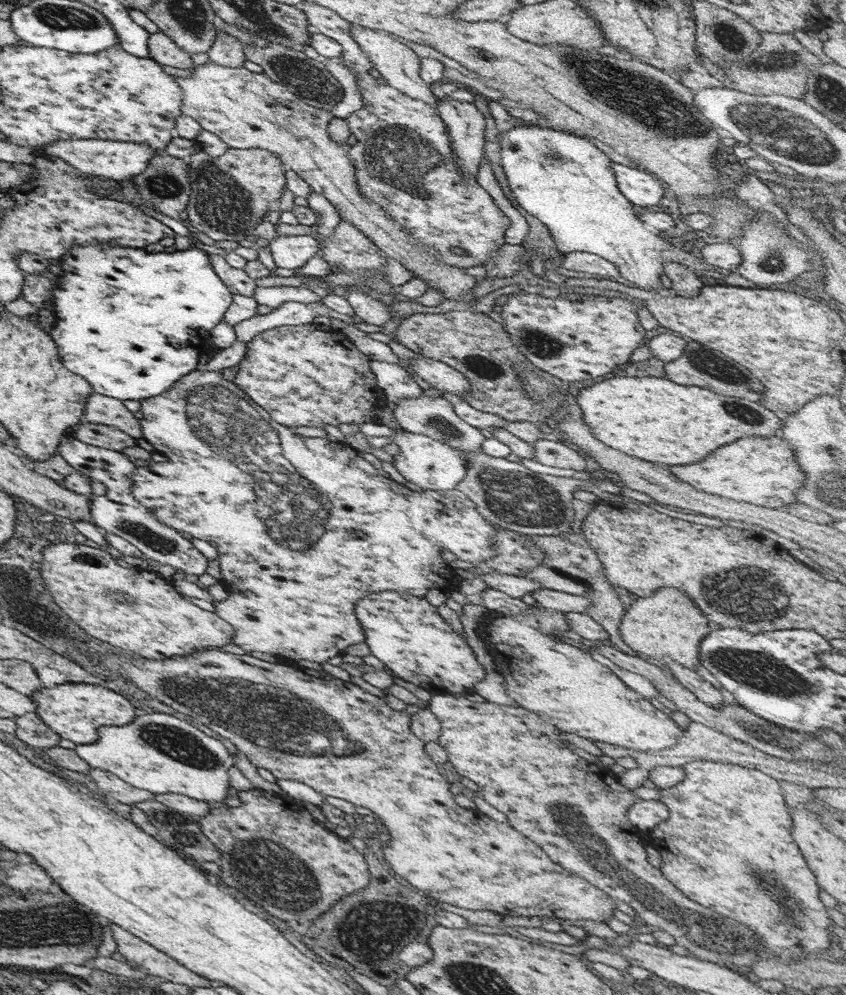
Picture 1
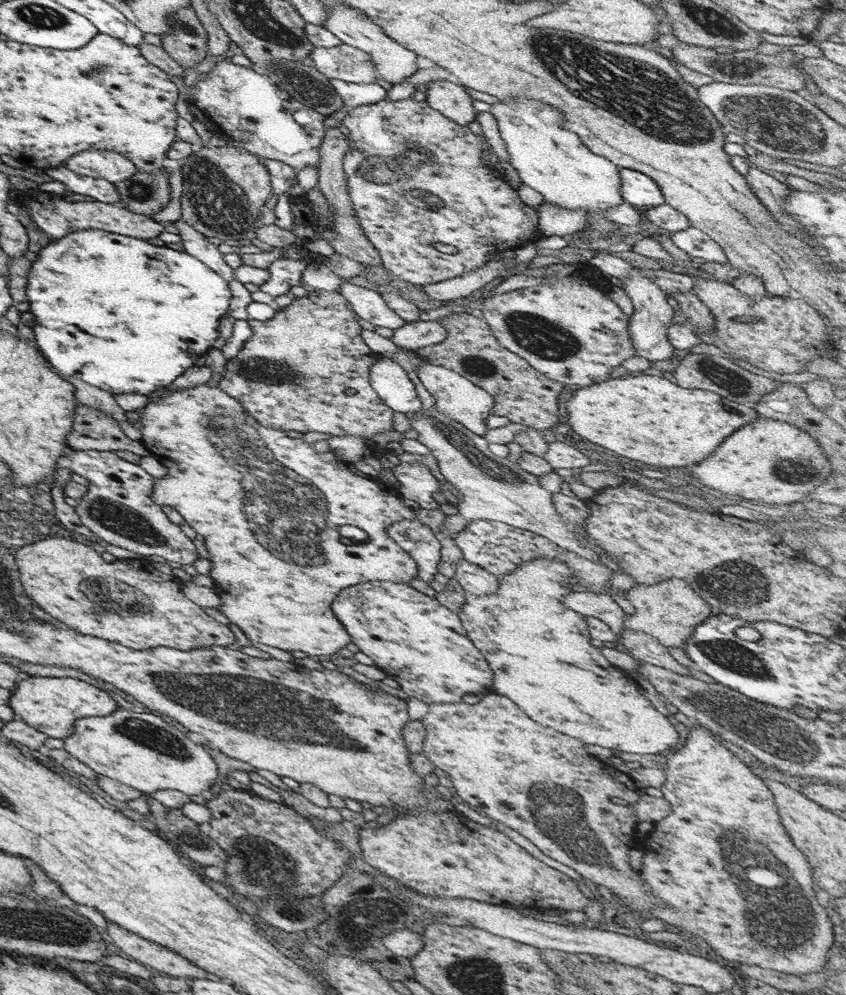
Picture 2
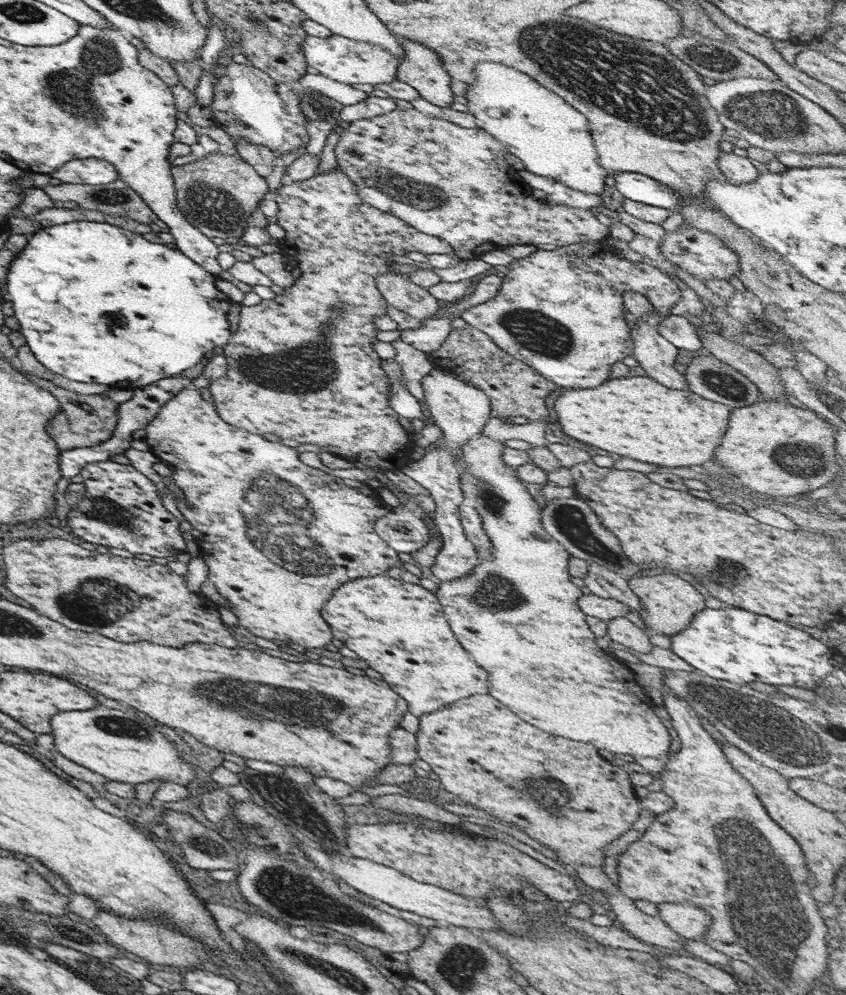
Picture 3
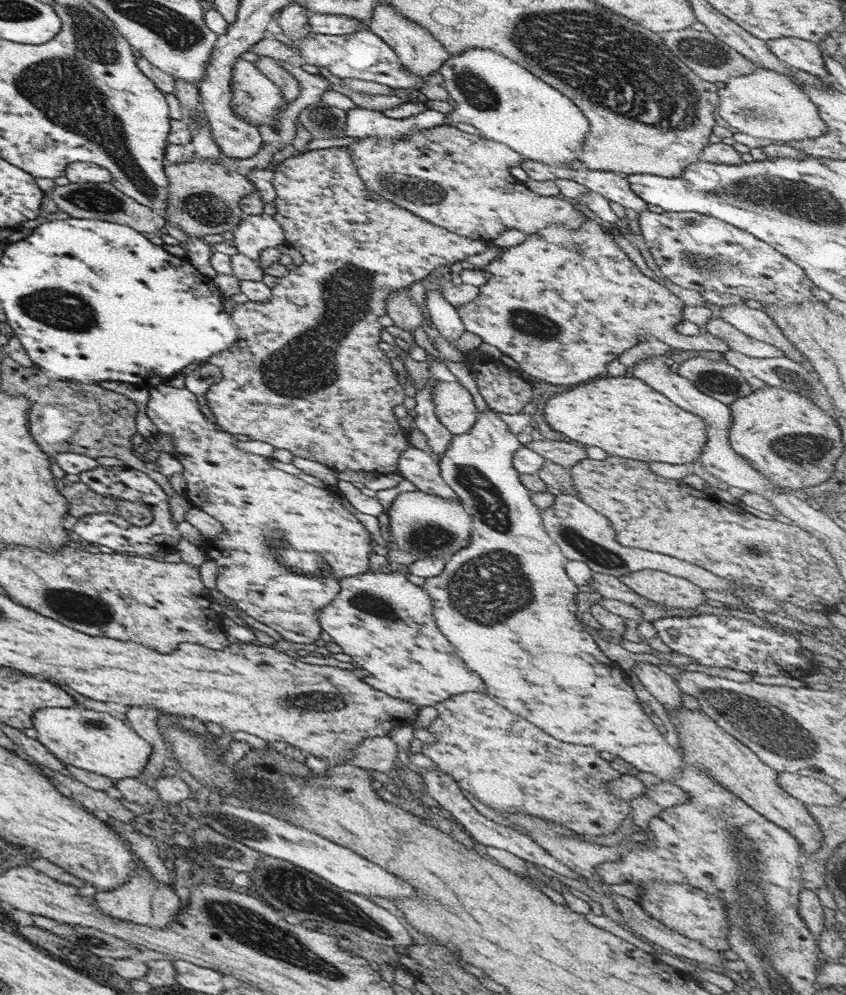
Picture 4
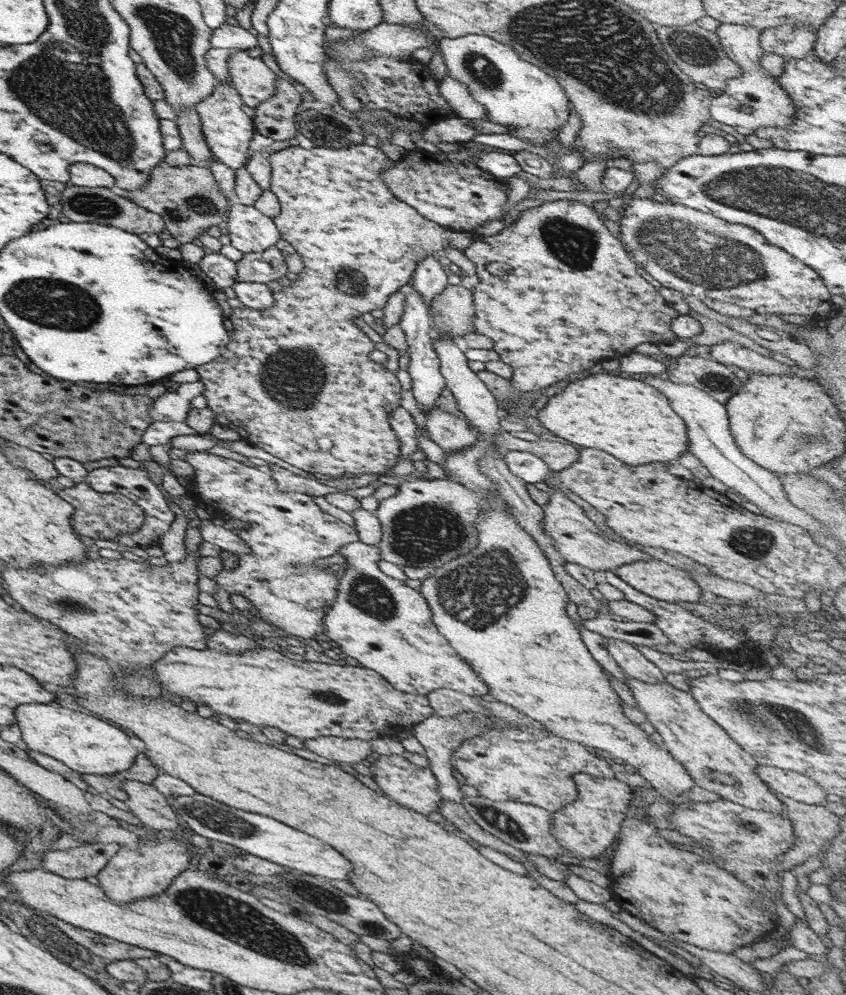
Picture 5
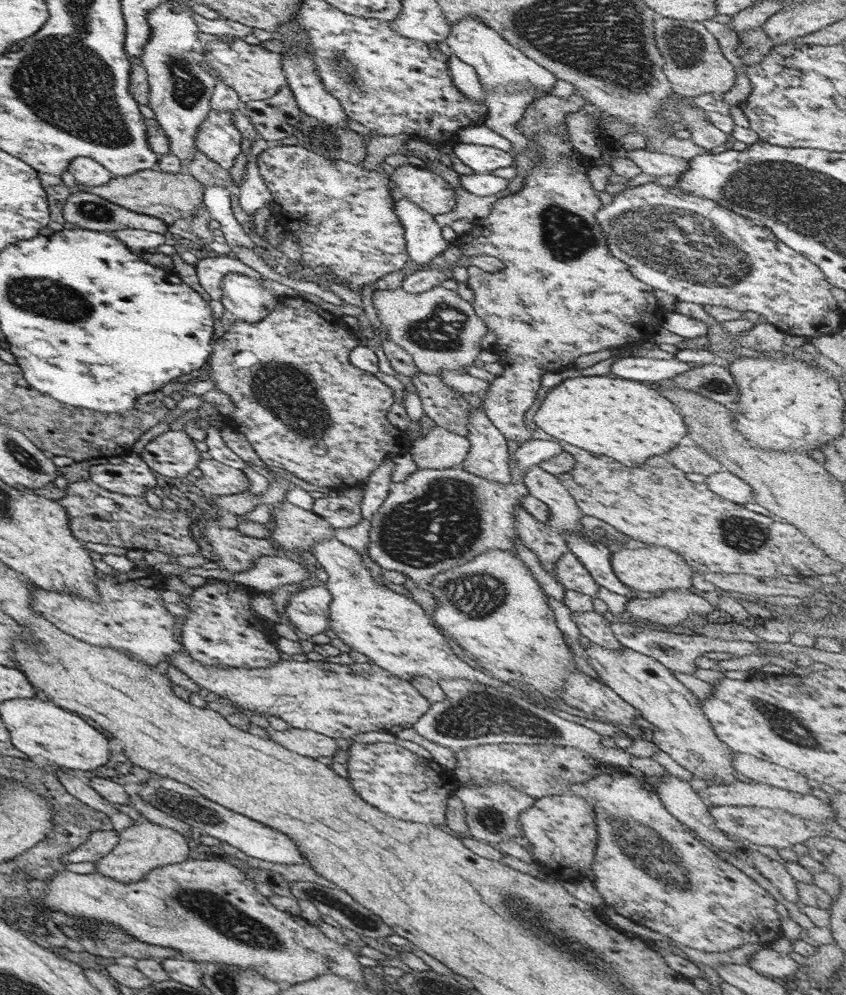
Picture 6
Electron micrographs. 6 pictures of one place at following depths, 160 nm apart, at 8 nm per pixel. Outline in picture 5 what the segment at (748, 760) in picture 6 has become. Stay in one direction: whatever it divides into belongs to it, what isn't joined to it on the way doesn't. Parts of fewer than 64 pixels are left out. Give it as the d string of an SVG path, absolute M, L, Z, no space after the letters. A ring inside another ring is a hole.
M762 764L755 765L754 771L757 778L760 778L770 790L775 790L796 802L821 805L826 801L825 791L803 774Z

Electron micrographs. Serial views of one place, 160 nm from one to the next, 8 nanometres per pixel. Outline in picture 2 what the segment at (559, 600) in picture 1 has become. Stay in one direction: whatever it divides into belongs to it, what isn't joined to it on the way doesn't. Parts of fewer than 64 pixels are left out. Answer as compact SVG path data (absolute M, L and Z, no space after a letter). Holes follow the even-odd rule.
M571 591L564 595L562 603L576 613L582 614L583 617L593 616L607 624L609 629L616 634L616 641L619 641L624 618L627 615L609 595L603 592Z

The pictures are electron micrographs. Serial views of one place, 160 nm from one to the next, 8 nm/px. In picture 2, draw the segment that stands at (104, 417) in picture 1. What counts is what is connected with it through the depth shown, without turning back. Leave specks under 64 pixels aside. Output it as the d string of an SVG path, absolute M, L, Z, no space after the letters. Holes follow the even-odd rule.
M63 376L63 379L73 385L73 389L75 389L73 390L73 397L75 397L77 404L107 413L113 420L118 422L120 429L127 438L135 441L140 440L140 432L133 427L131 422L126 420L124 412L117 406L113 396L109 392L99 390L99 388L95 388L95 386L89 386L86 382L73 376Z

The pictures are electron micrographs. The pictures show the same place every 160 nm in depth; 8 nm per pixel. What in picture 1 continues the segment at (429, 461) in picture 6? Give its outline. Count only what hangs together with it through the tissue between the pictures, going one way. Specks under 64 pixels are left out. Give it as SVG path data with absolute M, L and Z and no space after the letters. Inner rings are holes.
M417 355L409 359L407 364L415 375L429 384L431 389L445 391L460 398L469 391L469 381L457 373L457 370L439 361Z

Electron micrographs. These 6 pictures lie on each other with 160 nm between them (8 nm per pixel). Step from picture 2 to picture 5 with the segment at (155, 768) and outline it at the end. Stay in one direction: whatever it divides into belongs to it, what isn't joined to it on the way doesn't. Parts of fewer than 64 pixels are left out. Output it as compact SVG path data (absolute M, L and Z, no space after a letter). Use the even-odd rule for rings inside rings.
M55 702L17 705L14 719L21 733L21 745L62 762L80 775L121 772L131 766L139 748L131 735L115 724L63 708Z

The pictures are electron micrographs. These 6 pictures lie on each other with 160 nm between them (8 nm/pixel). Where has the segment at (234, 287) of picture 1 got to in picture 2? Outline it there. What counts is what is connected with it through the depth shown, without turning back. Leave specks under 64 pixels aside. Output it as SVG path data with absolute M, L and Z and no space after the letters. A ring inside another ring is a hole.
M181 219L176 220L174 224L175 228L178 230L177 235L179 235L180 238L179 242L185 254L196 258L226 281L235 279L233 276L233 269L225 264L222 257L223 254L217 251L215 245L207 241L206 237L193 230Z

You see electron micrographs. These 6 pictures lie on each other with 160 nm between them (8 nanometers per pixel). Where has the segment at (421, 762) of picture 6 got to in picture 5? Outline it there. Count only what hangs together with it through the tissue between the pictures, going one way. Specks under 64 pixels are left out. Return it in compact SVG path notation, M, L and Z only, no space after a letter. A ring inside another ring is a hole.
M379 755L369 766L370 778L381 789L384 796L391 799L395 804L418 814L428 816L432 812L437 813L439 804L443 802L438 791L437 779L430 771L430 767L417 767L409 763L401 755Z

